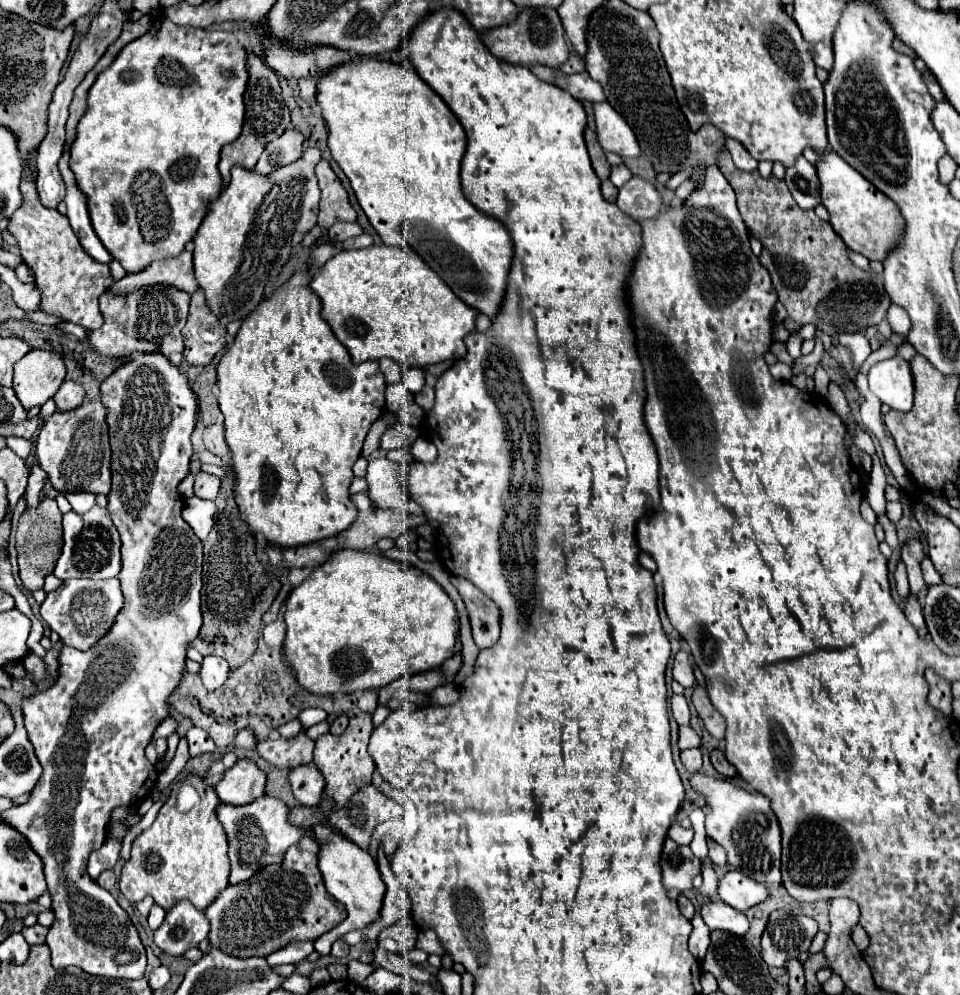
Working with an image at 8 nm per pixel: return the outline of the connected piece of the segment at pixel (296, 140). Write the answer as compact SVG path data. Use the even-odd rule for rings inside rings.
M287 129L285 135L281 135L279 139L271 141L265 151L261 153L255 171L261 175L269 175L271 171L289 165L293 161L297 161L303 155L303 141L305 135L299 129Z

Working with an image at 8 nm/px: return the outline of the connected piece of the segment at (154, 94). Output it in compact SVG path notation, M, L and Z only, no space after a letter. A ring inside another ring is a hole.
M157 15L151 29L127 43L89 89L89 107L77 125L69 167L87 199L97 237L127 273L137 273L157 259L179 255L185 243L195 237L209 201L219 197L223 189L217 169L221 147L233 143L243 127L245 43L243 33L179 27L165 15Z

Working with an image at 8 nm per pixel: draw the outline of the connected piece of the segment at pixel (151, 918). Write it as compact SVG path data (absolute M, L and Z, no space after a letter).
M154 904L147 919L150 928L152 930L158 929L163 922L165 915L166 911L157 904Z

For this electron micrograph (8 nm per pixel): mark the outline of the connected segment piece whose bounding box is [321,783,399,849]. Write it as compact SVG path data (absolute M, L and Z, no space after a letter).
M373 783L357 791L341 809L335 809L331 799L321 801L321 811L329 823L341 829L353 843L369 849L371 833L375 825L399 817L399 803L393 797L381 793Z

